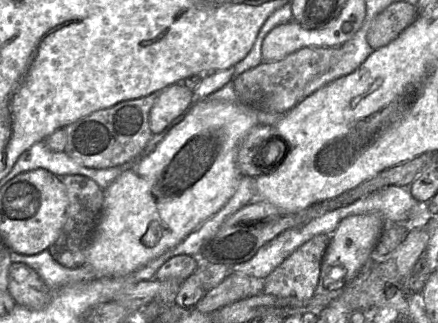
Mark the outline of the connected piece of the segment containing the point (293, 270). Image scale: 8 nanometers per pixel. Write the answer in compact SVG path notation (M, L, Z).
M318 234L298 247L264 278L263 293L308 302L318 285L330 234Z

